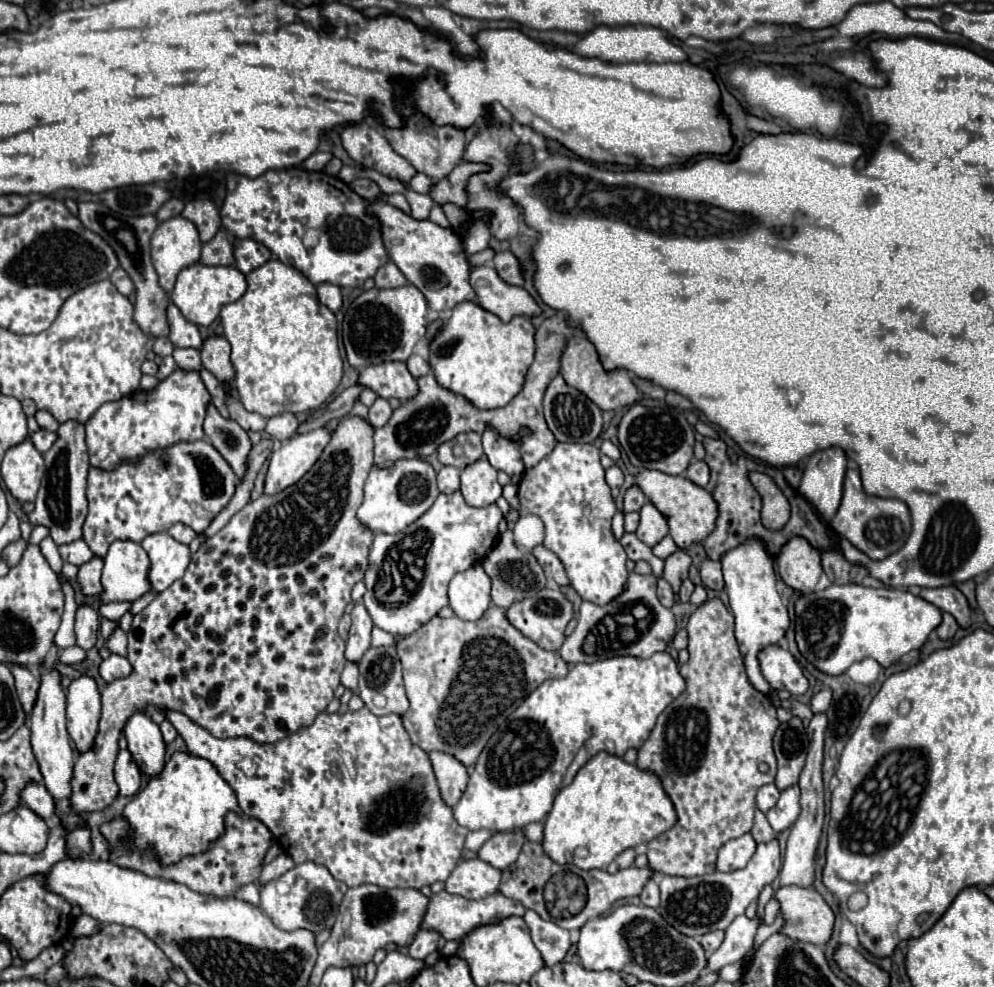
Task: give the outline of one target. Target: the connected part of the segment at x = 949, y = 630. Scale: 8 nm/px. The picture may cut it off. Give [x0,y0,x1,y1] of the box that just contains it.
[937,612,959,640]

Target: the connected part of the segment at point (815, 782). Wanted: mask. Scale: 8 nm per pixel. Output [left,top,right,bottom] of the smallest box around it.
[779,714,827,888]

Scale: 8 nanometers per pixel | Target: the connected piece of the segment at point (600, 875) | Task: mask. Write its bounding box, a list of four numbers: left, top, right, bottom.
[555,866,655,930]

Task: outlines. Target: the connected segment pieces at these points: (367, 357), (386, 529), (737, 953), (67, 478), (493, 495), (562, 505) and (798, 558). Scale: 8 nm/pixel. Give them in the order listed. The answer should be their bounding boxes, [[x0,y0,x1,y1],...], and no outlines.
[[343,286,427,366],[357,460,439,534],[707,914,761,970],[29,422,89,544],[461,458,501,506],[519,444,627,604],[777,538,821,594]]

